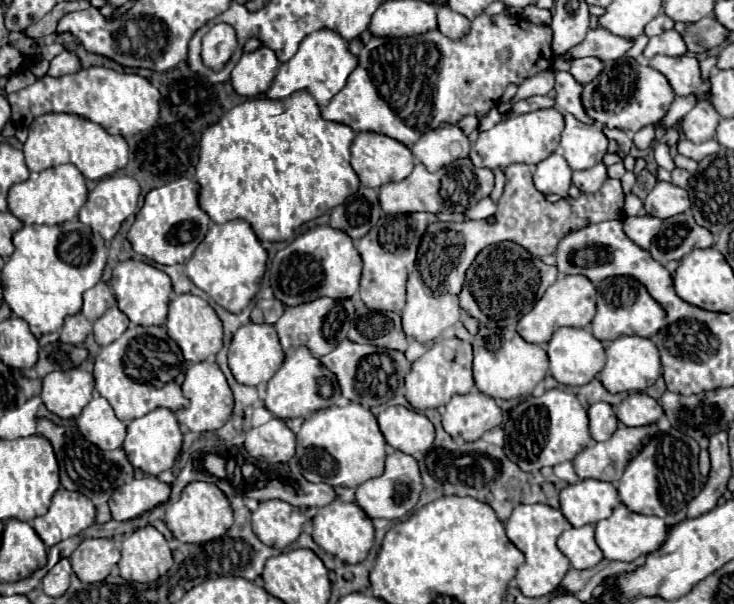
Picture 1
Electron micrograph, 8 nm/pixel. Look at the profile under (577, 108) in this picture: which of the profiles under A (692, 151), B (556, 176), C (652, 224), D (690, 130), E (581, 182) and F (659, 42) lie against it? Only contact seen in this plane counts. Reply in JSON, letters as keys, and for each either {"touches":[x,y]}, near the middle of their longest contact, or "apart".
{"A":"apart","B":"apart","C":"apart","D":"apart","E":"apart","F":"apart"}

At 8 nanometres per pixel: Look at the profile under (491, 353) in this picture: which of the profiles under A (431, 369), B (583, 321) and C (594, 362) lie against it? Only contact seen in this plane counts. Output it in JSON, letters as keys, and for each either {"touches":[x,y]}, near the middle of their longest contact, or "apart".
{"A":{"touches":[472,360]},"B":{"touches":[526,340]},"C":{"touches":[547,358]}}

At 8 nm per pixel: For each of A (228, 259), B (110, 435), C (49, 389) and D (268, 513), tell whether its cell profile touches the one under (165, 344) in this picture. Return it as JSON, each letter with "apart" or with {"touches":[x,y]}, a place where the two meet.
{"A":"apart","B":{"touches":[110,407]},"C":{"touches":[93,381]},"D":"apart"}

